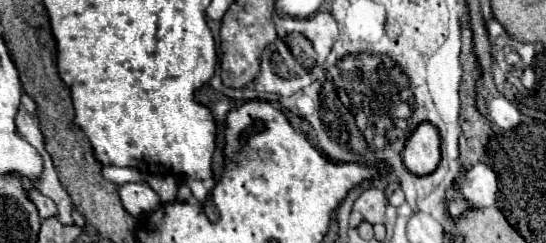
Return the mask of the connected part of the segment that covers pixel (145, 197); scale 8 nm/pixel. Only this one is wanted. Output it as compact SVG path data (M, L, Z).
M124 183L118 187L118 193L124 209L134 217L150 213L160 205L160 197L146 183Z

